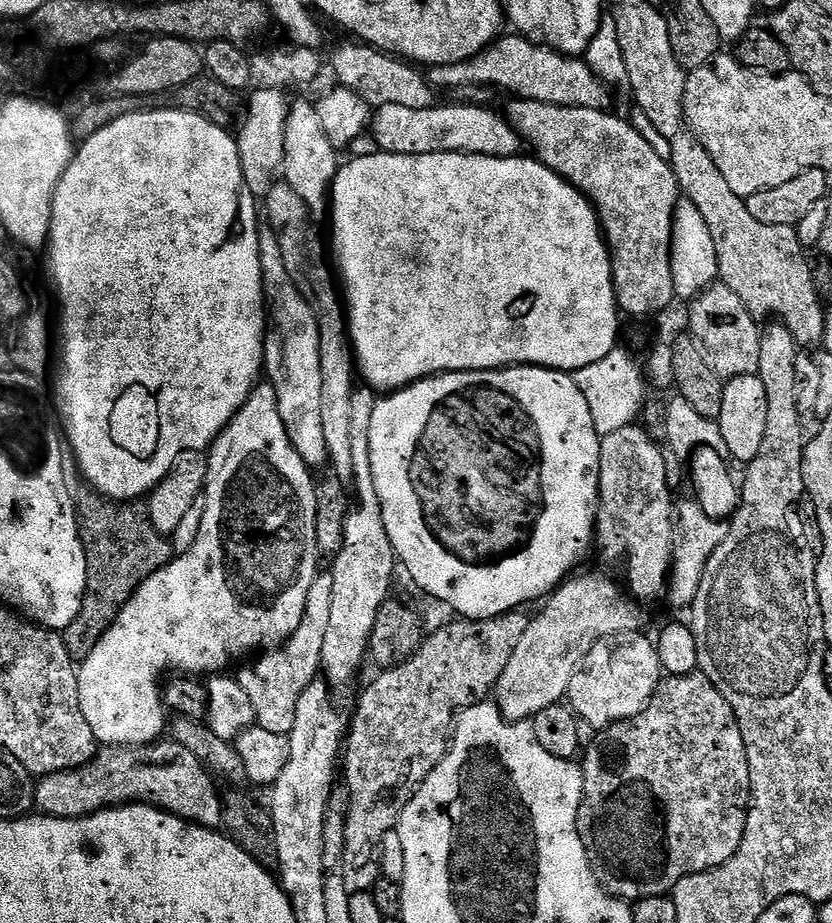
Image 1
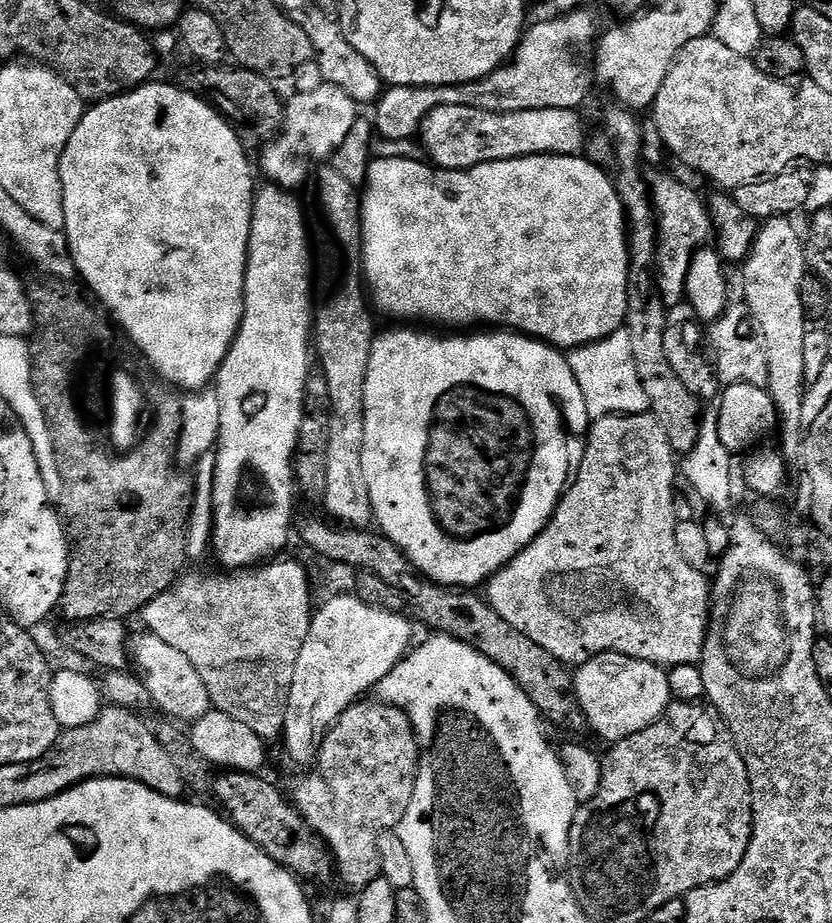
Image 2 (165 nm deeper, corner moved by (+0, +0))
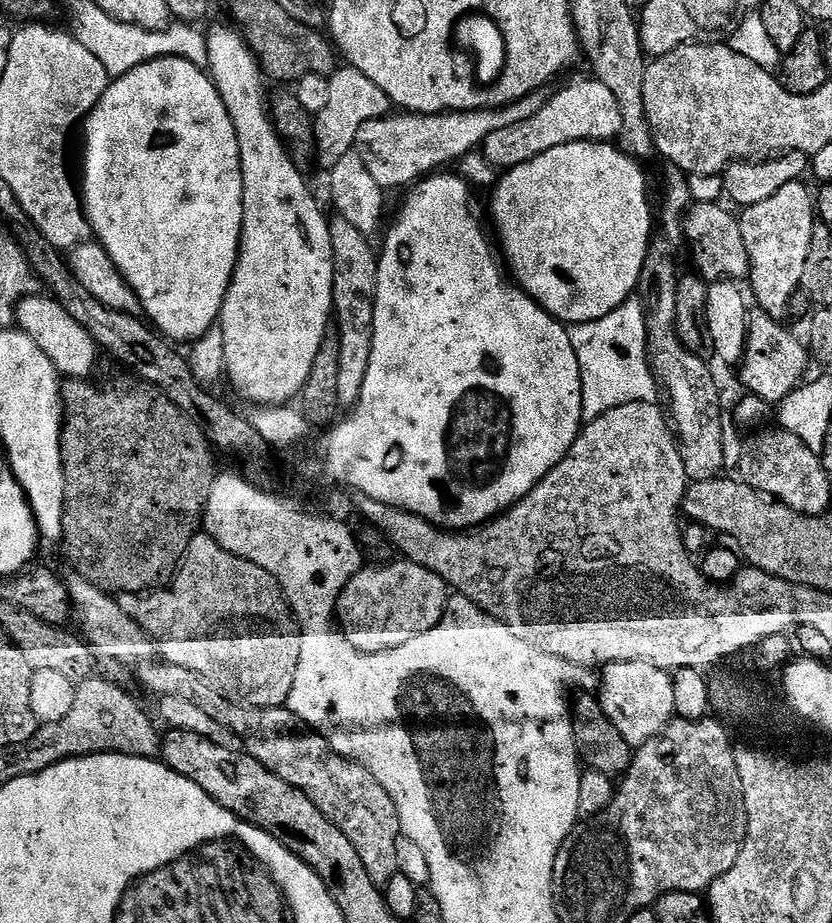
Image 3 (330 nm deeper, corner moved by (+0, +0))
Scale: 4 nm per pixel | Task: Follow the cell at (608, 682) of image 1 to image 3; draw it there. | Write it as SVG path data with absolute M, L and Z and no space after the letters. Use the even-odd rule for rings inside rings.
M618 662L603 665L602 675L598 680L600 705L602 710L606 710L606 718L610 718L610 722L614 722L618 734L622 734L622 738L626 738L626 742L634 750L642 747L646 742L650 742L655 736L659 736L676 716L672 679L673 677L663 668L654 666L650 662Z

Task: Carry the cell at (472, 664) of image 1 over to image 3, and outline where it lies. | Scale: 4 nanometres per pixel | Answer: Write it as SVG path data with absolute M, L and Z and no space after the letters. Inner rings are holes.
M156 658L144 661L135 673L145 693L153 692L156 698L169 696L194 702L194 706L214 718L218 726L226 726L226 730L235 734L243 751L262 762L266 770L305 792L310 802L314 802L314 806L318 806L318 810L322 810L322 814L326 814L326 818L330 818L330 822L334 822L334 826L338 826L338 830L354 842L354 850L358 850L366 866L366 874L370 874L375 884L386 885L401 871L396 843L401 843L402 833L398 810L390 794L382 790L378 781L361 764L339 756L320 733L311 730L299 732L296 715L289 708L247 708L245 704L235 704L214 690L204 676L194 674L194 670Z

